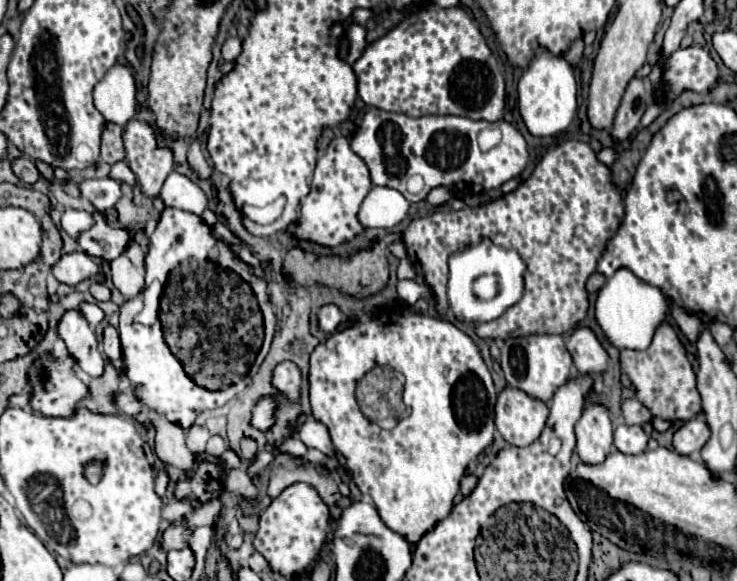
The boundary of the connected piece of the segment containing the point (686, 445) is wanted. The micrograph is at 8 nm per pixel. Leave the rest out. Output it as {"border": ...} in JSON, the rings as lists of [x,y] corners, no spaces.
{"border":[[[694,417],[692,421],[686,421],[680,429],[674,431],[674,451],[678,455],[690,455],[692,451],[700,451],[704,443],[710,437],[710,429],[702,417]]]}

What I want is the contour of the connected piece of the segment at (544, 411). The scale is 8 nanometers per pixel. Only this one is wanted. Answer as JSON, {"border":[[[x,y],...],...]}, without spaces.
{"border":[[[504,389],[498,395],[494,409],[494,423],[500,435],[510,445],[530,445],[536,441],[548,419],[548,407],[542,401],[520,393],[518,389]]]}

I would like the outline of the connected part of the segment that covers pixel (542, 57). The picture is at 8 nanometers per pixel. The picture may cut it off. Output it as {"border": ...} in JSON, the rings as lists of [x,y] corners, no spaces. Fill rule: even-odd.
{"border":[[[538,47],[530,67],[522,73],[518,81],[518,109],[528,131],[534,137],[550,137],[566,131],[578,109],[576,95],[578,85],[568,61],[564,57],[548,53],[544,47]]]}

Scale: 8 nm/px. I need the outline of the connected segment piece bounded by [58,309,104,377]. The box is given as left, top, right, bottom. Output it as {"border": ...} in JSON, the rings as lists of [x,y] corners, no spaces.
{"border":[[[68,311],[58,323],[58,337],[64,341],[68,355],[76,361],[76,365],[92,375],[98,377],[104,371],[104,359],[98,353],[98,341],[86,319],[76,311]]]}

